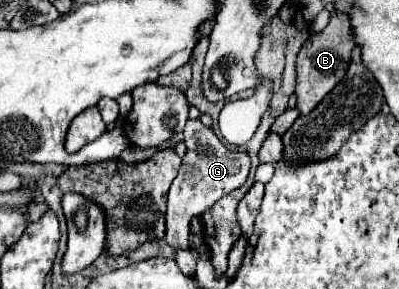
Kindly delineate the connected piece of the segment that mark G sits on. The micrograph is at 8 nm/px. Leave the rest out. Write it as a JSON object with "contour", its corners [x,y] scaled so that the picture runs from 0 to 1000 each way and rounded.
{"contour":[[[474,412],[464,433],[464,502],[469,536],[454,564],[449,606],[429,633],[424,675],[419,675],[419,813],[414,834],[434,862],[474,862],[474,772],[489,744],[504,744],[534,716],[544,689],[559,682],[559,668],[574,668],[594,647],[604,647],[624,606],[624,543],[604,522],[569,516],[529,439],[514,439],[499,412]]]}

